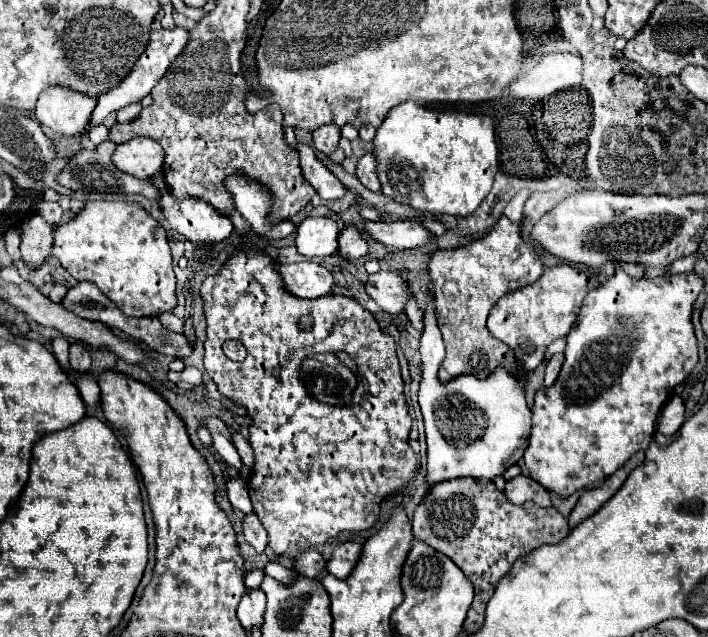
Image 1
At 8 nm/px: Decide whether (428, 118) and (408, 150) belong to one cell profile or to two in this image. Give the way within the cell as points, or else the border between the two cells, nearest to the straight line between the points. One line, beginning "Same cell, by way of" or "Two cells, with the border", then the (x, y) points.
Same cell, by way of (414, 132)

